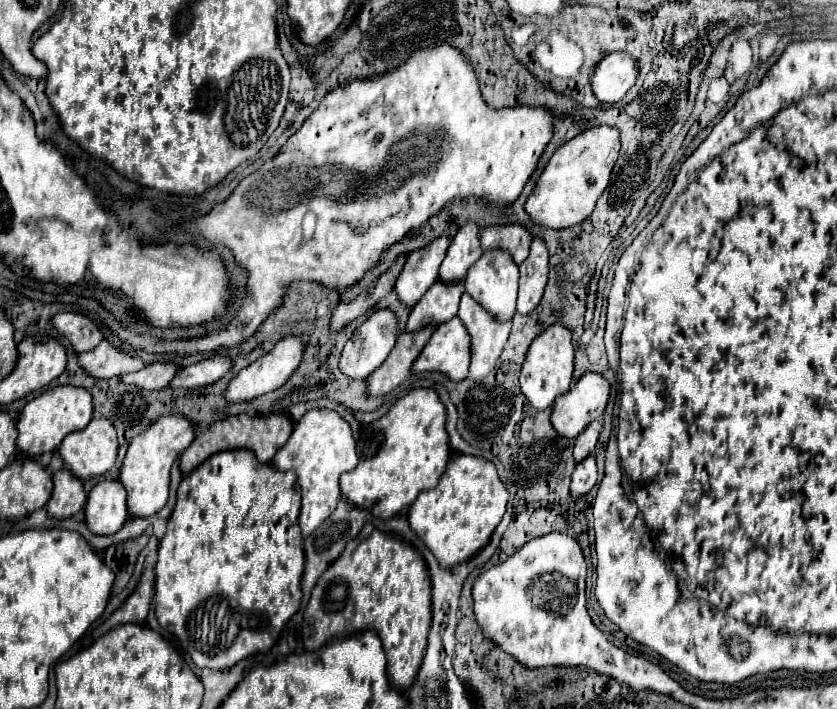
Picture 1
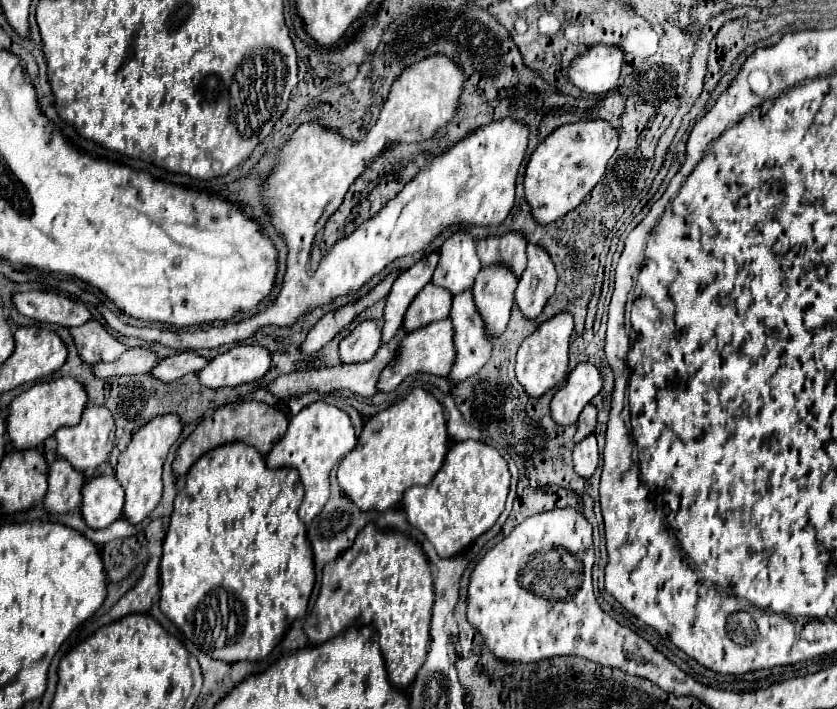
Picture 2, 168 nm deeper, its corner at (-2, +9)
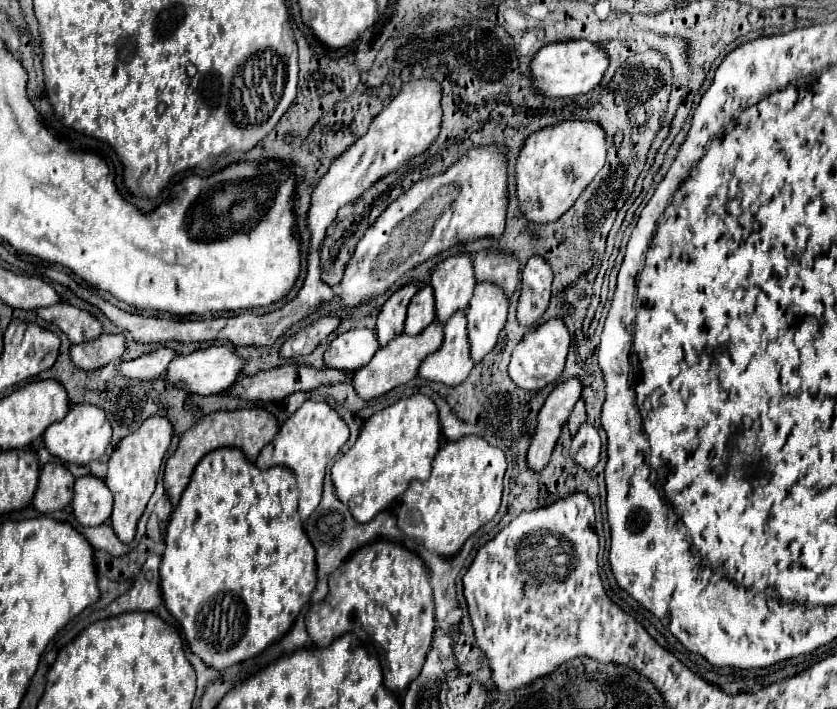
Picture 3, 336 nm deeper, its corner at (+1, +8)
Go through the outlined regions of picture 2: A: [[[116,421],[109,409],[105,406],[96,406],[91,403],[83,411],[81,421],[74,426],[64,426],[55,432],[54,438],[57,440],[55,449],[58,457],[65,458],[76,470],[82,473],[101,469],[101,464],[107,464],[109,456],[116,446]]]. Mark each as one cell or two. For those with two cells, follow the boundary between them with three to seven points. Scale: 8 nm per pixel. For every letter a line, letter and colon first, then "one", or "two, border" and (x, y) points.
A: one

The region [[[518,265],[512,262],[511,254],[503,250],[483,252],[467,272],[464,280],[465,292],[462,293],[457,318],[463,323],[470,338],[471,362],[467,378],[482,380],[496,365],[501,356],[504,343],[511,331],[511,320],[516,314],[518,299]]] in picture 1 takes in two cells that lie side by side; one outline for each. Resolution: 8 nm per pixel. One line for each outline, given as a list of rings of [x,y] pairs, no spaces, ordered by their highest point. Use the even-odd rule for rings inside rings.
[[[507,251],[483,252],[483,255],[467,272],[464,280],[465,292],[469,293],[495,320],[512,320],[516,314],[519,276],[518,265],[512,262],[511,254]]]
[[[463,292],[457,318],[470,338],[471,362],[467,378],[482,380],[496,365],[511,331],[511,320],[495,320],[469,295]]]

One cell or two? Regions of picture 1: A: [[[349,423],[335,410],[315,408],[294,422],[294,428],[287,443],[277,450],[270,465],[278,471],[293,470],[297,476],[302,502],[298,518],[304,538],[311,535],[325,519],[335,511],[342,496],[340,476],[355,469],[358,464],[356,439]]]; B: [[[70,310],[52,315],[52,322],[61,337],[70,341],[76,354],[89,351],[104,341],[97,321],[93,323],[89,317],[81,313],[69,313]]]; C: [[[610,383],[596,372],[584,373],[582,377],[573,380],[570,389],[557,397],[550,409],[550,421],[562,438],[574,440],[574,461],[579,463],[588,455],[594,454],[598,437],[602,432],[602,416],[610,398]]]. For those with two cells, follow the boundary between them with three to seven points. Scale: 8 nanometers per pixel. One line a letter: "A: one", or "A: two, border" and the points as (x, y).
A: one
B: one
C: two, border (600, 419), (594, 419), (573, 439)

